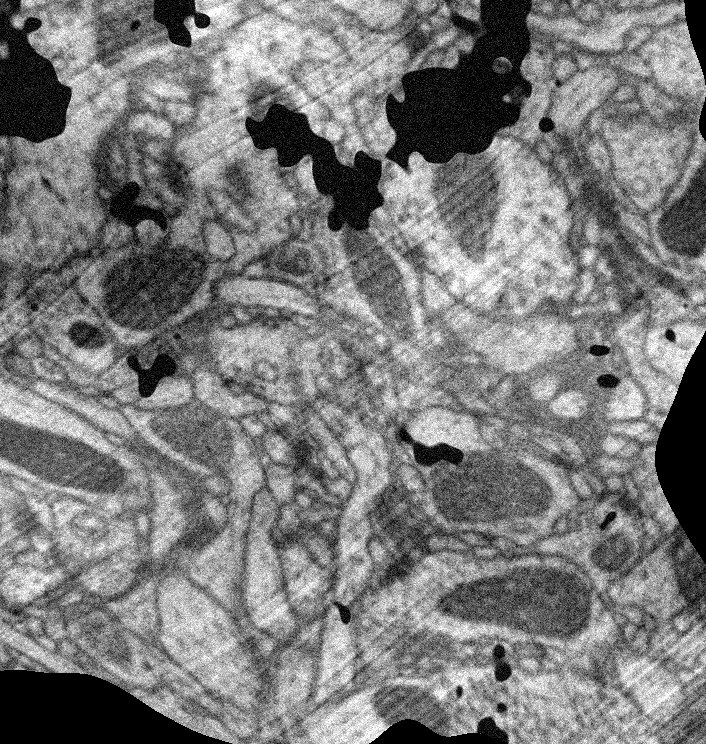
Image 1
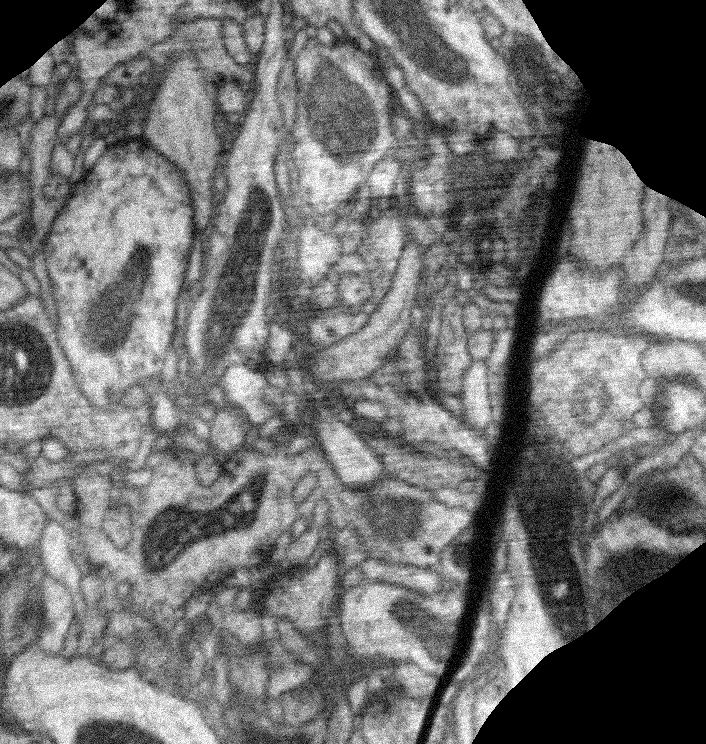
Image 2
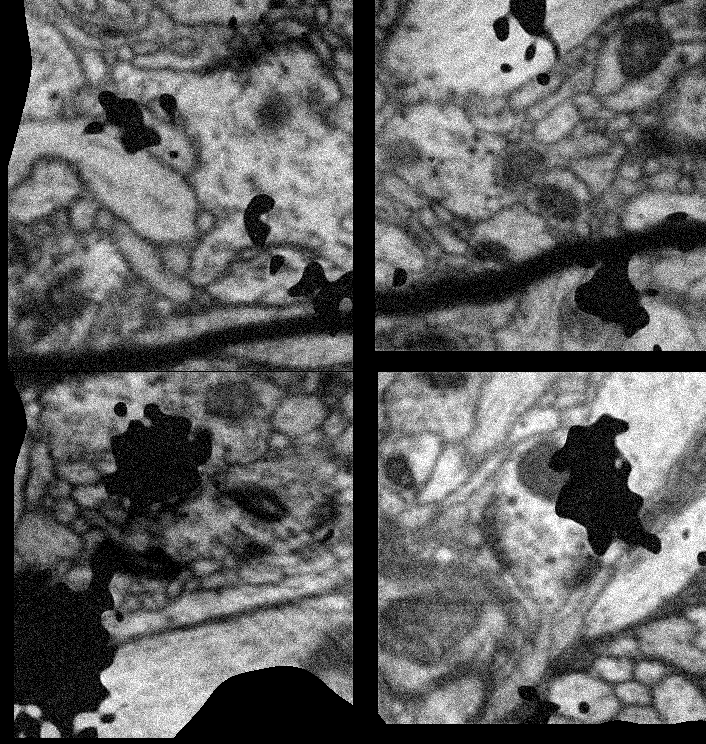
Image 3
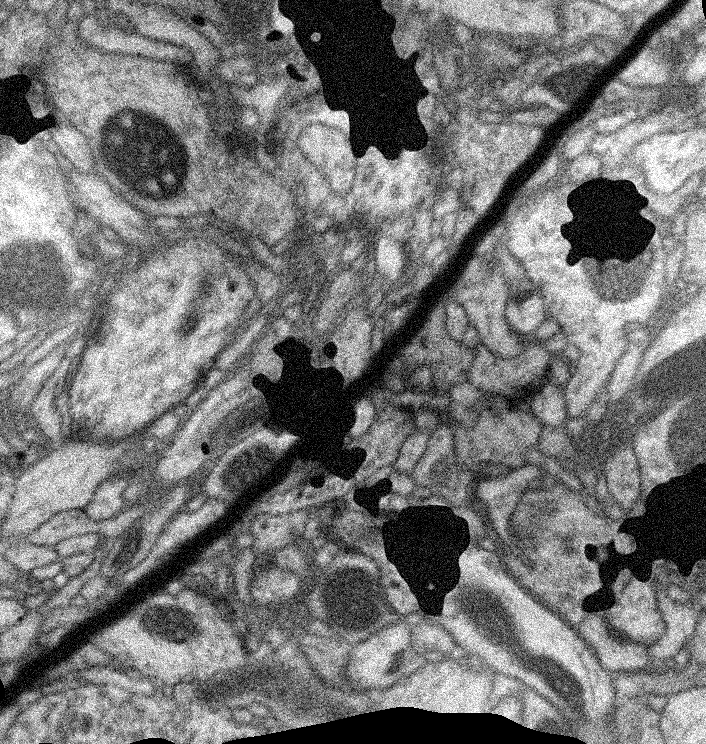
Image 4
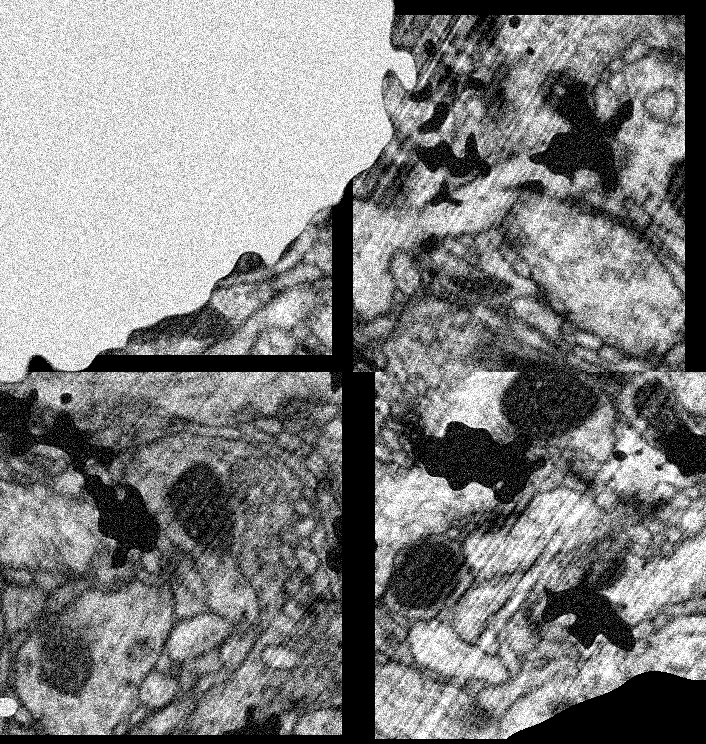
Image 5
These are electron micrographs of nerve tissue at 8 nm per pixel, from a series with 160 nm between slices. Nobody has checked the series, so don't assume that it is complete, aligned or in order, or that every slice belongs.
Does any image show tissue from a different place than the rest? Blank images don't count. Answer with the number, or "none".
3

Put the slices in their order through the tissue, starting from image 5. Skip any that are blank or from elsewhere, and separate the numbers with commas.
5, 4, 2, 1

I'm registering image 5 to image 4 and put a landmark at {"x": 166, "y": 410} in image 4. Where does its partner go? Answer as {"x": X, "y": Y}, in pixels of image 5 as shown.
{"x": 588, "y": 332}

